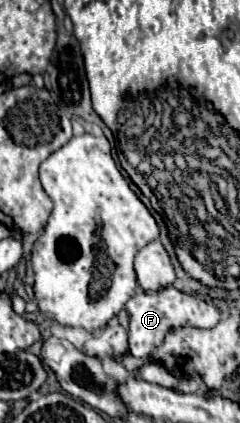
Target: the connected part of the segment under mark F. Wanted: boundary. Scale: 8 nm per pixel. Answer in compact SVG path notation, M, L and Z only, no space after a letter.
M174 287L160 289L158 293L138 293L126 303L124 309L130 315L130 331L128 331L130 353L134 357L140 357L140 359L150 357L152 351L162 345L162 341L166 339L166 335L172 329L180 329L180 327L210 329L210 327L218 325L220 319L222 319L216 305L206 303L206 301L202 301L198 297L192 297L188 293L182 293L182 291L174 289Z

